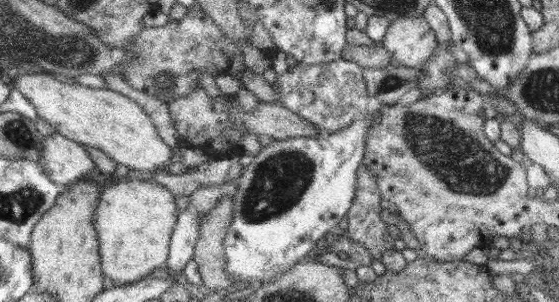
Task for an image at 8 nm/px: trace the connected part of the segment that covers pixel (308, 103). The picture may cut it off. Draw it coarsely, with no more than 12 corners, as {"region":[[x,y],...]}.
{"region":[[338,59],[281,76],[279,104],[334,133],[366,116],[364,69]]}

